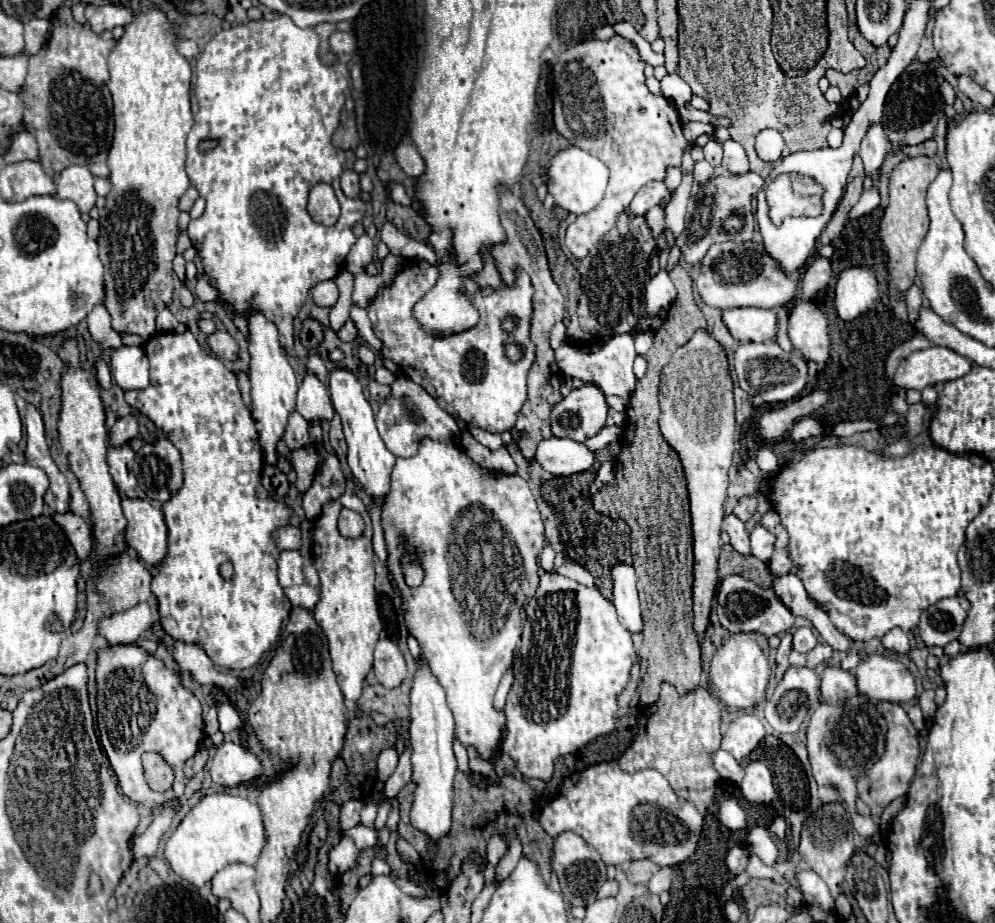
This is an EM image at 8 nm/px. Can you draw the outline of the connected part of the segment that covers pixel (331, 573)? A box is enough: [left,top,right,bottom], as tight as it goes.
[312,483,382,701]

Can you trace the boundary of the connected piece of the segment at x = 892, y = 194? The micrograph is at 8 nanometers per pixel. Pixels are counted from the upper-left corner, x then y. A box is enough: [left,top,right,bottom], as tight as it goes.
[880,157,938,291]

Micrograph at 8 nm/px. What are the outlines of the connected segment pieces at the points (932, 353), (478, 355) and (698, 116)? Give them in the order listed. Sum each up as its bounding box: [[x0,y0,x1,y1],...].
[[894,345,972,391],[368,261,534,433],[678,105,728,127]]

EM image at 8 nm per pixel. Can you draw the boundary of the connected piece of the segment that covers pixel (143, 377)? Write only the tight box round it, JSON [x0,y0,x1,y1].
[110,347,148,389]

